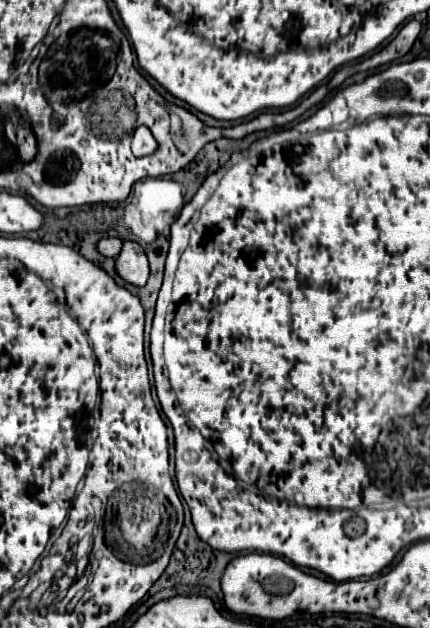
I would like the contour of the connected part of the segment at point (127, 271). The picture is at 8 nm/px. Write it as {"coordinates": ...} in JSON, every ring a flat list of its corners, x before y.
{"coordinates":[[124,241,122,253,116,257,116,273,130,285,142,287,148,281,148,259,144,249,134,241]]}

